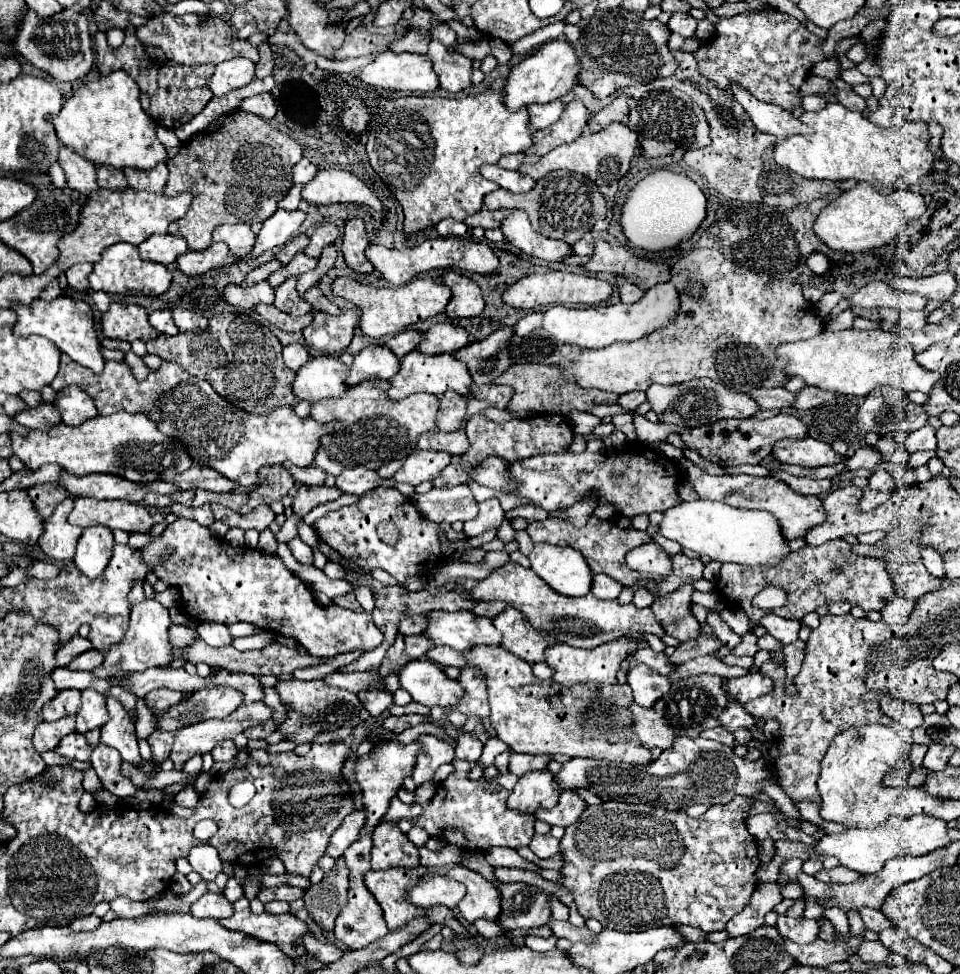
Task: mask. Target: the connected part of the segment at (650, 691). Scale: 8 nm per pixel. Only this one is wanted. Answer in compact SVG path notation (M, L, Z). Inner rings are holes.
M636 664L628 670L628 684L634 692L634 702L644 708L650 708L660 696L670 690L668 678L660 676L644 664Z

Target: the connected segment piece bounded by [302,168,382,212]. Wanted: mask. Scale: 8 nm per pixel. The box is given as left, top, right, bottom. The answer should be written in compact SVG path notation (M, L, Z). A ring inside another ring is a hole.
M334 168L320 170L314 176L314 180L310 180L302 188L302 198L318 206L354 202L354 204L366 204L376 212L382 210L382 202L378 200L378 196L360 178L356 178L352 172Z

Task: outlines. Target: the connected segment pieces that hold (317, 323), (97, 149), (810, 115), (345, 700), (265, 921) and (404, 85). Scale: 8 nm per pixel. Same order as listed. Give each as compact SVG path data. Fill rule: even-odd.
M342 310L338 316L316 312L312 324L302 334L310 348L324 354L340 354L350 346L356 326L358 316L354 310Z
M112 72L98 80L82 84L74 96L64 104L58 116L50 122L56 128L58 140L74 148L80 156L94 164L110 164L114 168L142 168L150 170L158 160L166 160L166 150L156 138L154 120L140 106L140 88L126 72Z
M826 104L822 110L818 112L804 112L800 116L802 122L806 122L808 126L814 128L812 134L808 136L788 136L784 138L780 144L776 144L774 148L774 160L800 174L802 178L818 178L818 180L848 180L854 178L858 182L868 182L872 184L878 192L886 194L898 188L908 188L912 184L916 184L922 176L926 176L934 164L934 156L928 150L928 142L930 142L930 132L928 132L928 124L922 122L902 122L900 126L894 128L880 128L876 124L872 124L868 118L864 118L858 112L850 112L846 110L842 104Z
M286 680L278 682L274 690L278 692L288 714L286 720L276 726L276 732L284 732L286 740L294 744L304 744L304 742L310 744L320 732L334 732L344 726L358 726L370 716L366 708L362 708L362 702L358 700L356 694L342 688L326 686L322 680L310 680L310 682Z
M246 898L236 900L232 906L234 914L226 920L220 920L224 928L254 936L262 942L272 942L290 958L298 958L306 952L302 946L302 934L308 932L308 926L294 914L254 914Z
M390 50L378 54L374 62L354 72L364 84L386 88L386 90L406 90L406 92L430 92L438 86L438 78L432 70L432 62L422 54L394 54Z

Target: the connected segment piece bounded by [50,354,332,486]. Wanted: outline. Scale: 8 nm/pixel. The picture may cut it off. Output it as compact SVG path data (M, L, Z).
M62 354L60 372L50 386L60 390L62 386L72 384L92 396L100 414L112 414L118 410L146 414L158 424L162 434L176 436L176 440L182 442L194 464L206 464L240 486L258 484L256 472L260 466L282 464L286 460L296 466L310 466L318 440L322 434L332 430L330 424L300 418L290 406L278 406L266 416L242 412L218 396L208 382L202 382L198 376L190 376L180 364L174 364L174 360L164 360L158 370L148 372L146 380L136 380L126 362L106 362L104 370L96 374Z

